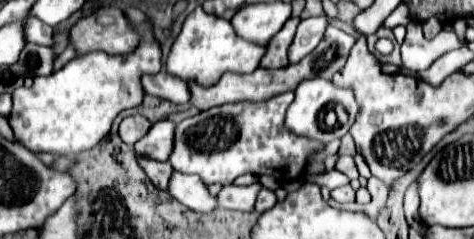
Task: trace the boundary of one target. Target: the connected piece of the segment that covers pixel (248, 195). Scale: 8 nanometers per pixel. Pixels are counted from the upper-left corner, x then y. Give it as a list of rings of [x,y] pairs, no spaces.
[[[254,183],[254,185],[248,185],[248,187],[226,185],[218,193],[218,203],[220,203],[220,207],[230,209],[230,211],[250,213],[250,211],[254,211],[254,201],[256,201],[256,195],[258,195],[260,189],[262,189],[260,183]]]

